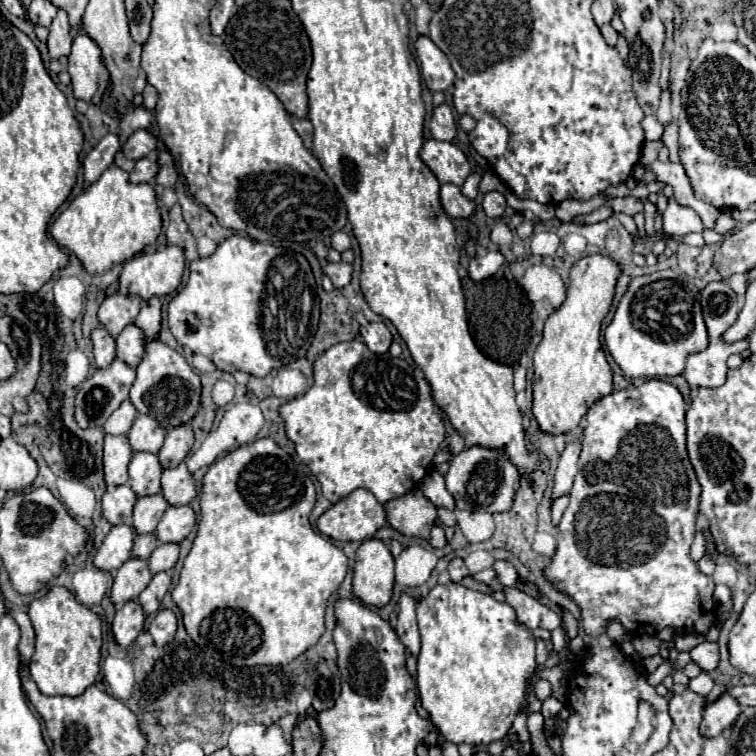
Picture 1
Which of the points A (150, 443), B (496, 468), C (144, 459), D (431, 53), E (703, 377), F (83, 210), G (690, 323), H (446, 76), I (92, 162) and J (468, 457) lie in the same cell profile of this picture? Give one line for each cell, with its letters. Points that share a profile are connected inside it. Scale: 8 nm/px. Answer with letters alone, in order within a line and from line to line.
A
B J
C
D H
E
F
G
I

